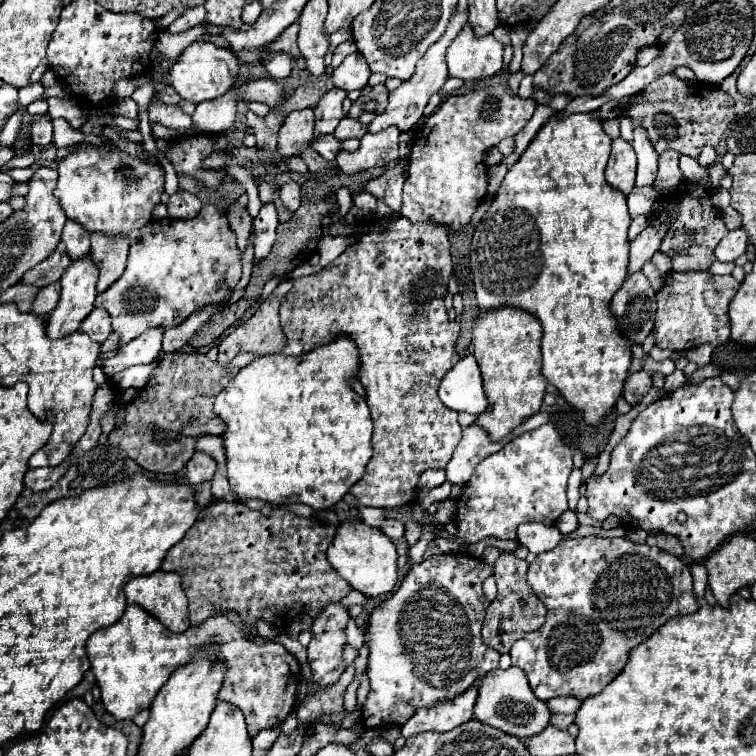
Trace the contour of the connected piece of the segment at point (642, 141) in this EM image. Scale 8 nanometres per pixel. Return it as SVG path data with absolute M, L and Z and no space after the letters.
M636 126L634 128L632 144L634 144L634 150L638 154L636 186L650 186L650 184L654 184L654 178L656 178L658 156L656 156L656 150L654 150L644 126Z

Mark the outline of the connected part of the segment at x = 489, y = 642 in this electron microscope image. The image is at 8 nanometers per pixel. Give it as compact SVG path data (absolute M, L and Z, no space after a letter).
M502 552L494 564L498 596L486 608L486 618L482 624L482 640L486 646L494 648L500 654L510 652L512 644L524 638L528 632L536 632L544 624L544 618L546 618L546 608L542 606L542 602L536 598L536 594L528 586L526 572L528 572L528 562L516 558L510 552Z

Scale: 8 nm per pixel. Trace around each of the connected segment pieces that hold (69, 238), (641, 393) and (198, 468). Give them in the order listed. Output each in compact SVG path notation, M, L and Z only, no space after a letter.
M66 220L64 230L62 230L62 242L66 244L68 256L72 260L82 258L84 254L90 252L90 234L88 230L84 230L84 226L80 226L78 222Z
M644 370L630 374L624 382L624 392L636 392L636 398L640 398L640 400L646 396L646 392L650 388L652 388L652 378Z
M194 452L186 464L186 478L192 488L200 488L204 482L210 482L216 472L216 462L208 454Z

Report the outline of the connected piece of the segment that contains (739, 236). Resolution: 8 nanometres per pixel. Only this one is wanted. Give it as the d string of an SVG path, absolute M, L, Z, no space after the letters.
M742 228L738 230L732 230L724 236L724 240L716 246L714 254L716 254L716 260L720 262L732 262L736 260L738 256L742 256L746 252L746 246L750 244L750 236L748 232L744 232Z

